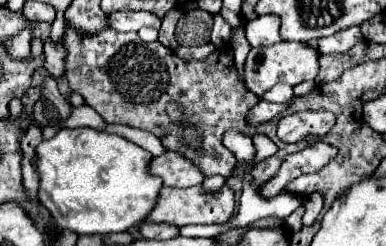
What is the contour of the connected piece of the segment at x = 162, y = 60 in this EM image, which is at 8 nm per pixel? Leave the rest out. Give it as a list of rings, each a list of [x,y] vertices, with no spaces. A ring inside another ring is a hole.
[[[105,28],[99,34],[81,36],[75,30],[65,30],[65,46],[67,46],[67,80],[71,92],[77,92],[85,98],[85,102],[97,110],[105,122],[111,124],[125,124],[131,128],[147,130],[155,134],[165,150],[173,150],[177,154],[185,154],[187,146],[181,144],[181,128],[175,126],[167,114],[165,106],[167,102],[175,100],[185,106],[189,122],[193,122],[197,128],[203,130],[203,154],[197,154],[197,150],[189,148],[191,154],[195,154],[195,166],[203,172],[203,176],[223,176],[229,178],[235,168],[235,156],[221,144],[223,132],[237,128],[243,134],[253,136],[255,132],[267,134],[277,146],[279,152],[271,158],[265,158],[259,162],[259,166],[253,170],[255,186],[261,188],[263,182],[273,178],[287,154],[298,152],[306,148],[306,144],[316,140],[309,136],[307,140],[301,140],[292,144],[283,144],[277,138],[277,124],[279,118],[285,114],[275,116],[273,120],[249,126],[247,114],[257,104],[257,96],[245,88],[245,84],[239,82],[237,70],[233,64],[231,50],[217,48],[209,58],[199,62],[185,62],[181,60],[173,50],[165,48],[161,42],[143,42],[137,32],[117,32],[113,28]]]

